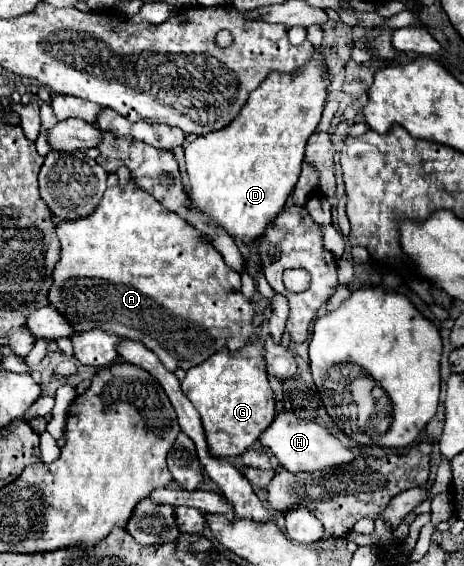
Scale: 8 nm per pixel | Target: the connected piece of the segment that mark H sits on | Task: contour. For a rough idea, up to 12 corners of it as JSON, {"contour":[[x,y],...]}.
{"contour":[[280,412],[258,438],[290,472],[354,460],[324,426]]}

